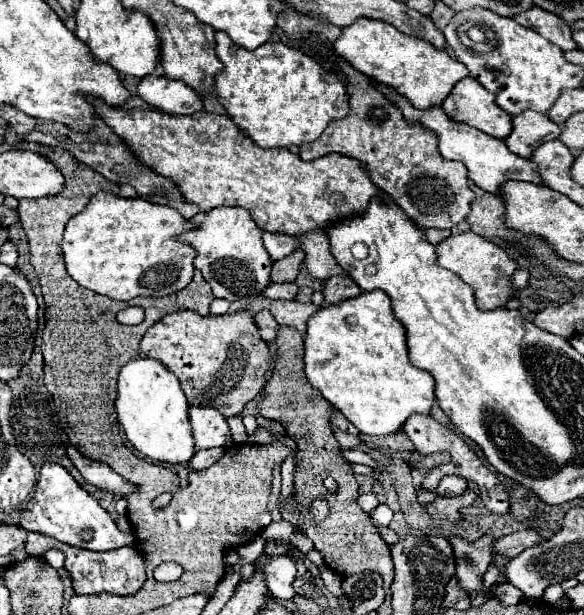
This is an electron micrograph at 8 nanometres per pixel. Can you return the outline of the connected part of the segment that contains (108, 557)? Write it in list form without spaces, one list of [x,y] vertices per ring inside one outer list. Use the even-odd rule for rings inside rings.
[[[34,532],[28,534],[28,540],[26,540],[28,554],[42,554],[50,548],[58,548],[66,554],[64,568],[72,574],[76,594],[108,592],[108,594],[122,594],[124,596],[124,594],[138,592],[138,588],[142,588],[142,584],[146,580],[144,558],[140,556],[140,552],[134,546],[124,546],[124,548],[116,548],[116,550],[108,550],[108,552],[90,552],[90,550],[78,550],[74,546],[60,544],[58,540],[50,540],[48,536],[40,536]]]

